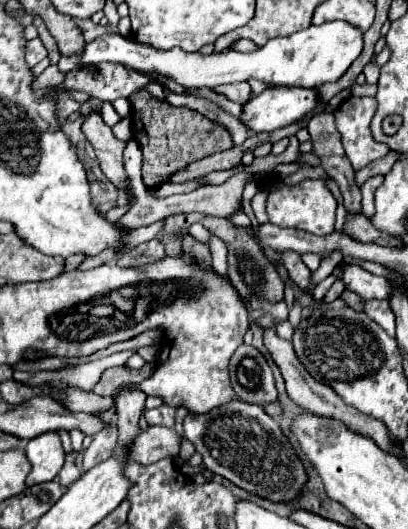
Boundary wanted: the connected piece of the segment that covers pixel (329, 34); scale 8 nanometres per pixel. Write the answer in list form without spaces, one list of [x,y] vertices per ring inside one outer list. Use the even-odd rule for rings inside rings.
[[[329,21],[323,25],[313,25],[307,29],[301,29],[287,37],[271,39],[267,45],[263,45],[259,51],[253,53],[239,53],[239,51],[223,51],[213,55],[201,55],[201,53],[185,53],[173,47],[171,51],[159,51],[157,47],[151,47],[147,43],[133,41],[125,35],[119,35],[115,31],[107,31],[105,35],[97,37],[85,47],[85,53],[81,57],[61,57],[57,67],[61,73],[69,73],[77,65],[89,63],[121,63],[125,67],[137,69],[141,73],[157,73],[169,79],[175,79],[179,85],[191,89],[191,87],[217,87],[225,83],[239,83],[257,79],[267,85],[287,85],[287,87],[319,87],[323,83],[337,81],[349,65],[357,59],[361,53],[361,33],[351,31],[351,25],[345,21]]]

